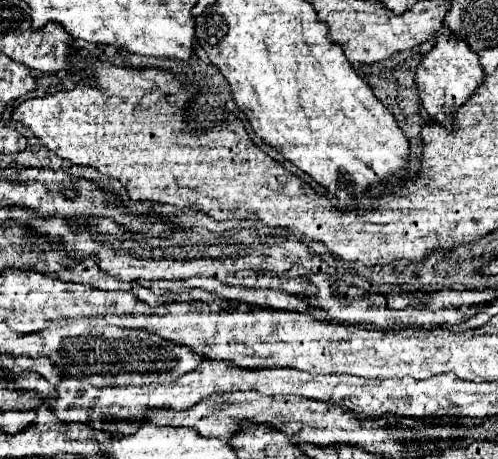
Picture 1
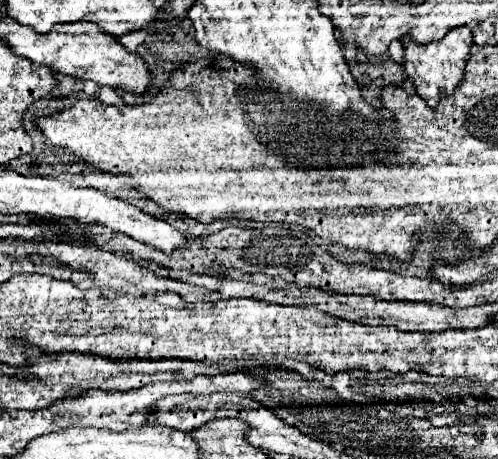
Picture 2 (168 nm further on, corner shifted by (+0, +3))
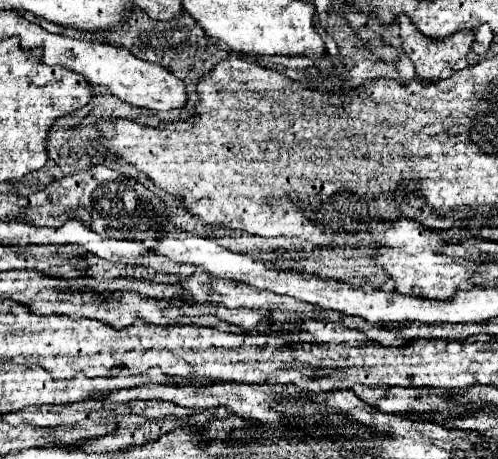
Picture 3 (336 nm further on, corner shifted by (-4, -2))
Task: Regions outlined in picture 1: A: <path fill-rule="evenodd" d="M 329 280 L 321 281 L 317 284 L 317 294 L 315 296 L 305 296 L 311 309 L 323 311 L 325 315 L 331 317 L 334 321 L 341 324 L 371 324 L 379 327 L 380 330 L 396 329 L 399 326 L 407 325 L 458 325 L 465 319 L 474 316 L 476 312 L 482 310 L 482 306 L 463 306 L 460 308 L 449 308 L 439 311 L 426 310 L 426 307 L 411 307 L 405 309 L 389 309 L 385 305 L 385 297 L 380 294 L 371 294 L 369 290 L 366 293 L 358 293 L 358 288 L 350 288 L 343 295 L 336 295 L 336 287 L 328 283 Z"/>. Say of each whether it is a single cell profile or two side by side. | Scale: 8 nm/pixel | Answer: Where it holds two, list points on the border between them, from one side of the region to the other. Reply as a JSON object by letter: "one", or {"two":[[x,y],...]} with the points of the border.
{"A":"one"}

